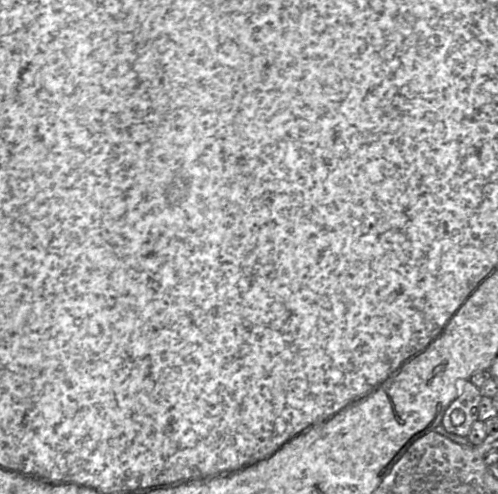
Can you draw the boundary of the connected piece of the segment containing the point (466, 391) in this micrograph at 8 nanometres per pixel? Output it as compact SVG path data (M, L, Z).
M469 380L461 384L459 395L443 413L441 425L446 431L467 437L472 424L478 420L478 409L482 395L480 389Z

